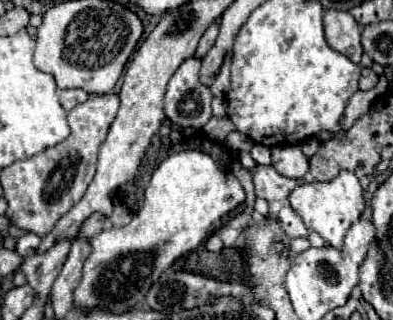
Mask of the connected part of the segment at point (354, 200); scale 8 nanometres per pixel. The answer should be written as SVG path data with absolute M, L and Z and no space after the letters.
M339 172L339 176L331 182L313 182L313 184L299 184L291 196L289 202L291 206L299 212L303 222L307 224L309 230L315 230L323 236L323 240L341 250L343 248L343 238L351 224L359 222L361 212L365 210L365 190L361 186L361 180L353 172Z

